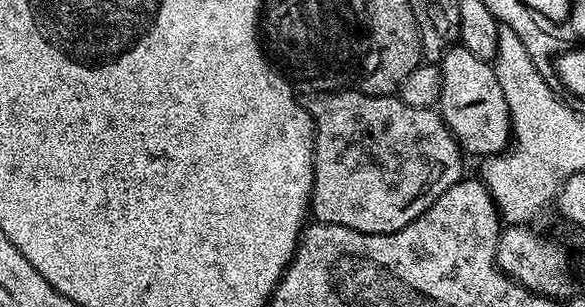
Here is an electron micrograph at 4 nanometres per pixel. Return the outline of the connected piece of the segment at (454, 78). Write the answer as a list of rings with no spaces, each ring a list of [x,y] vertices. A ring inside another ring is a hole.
[[[455,45],[442,56],[442,88],[436,104],[437,110],[454,135],[454,139],[467,156],[500,155],[512,143],[508,101],[504,101],[504,89],[496,81],[493,66],[487,60],[468,53],[468,49]]]

